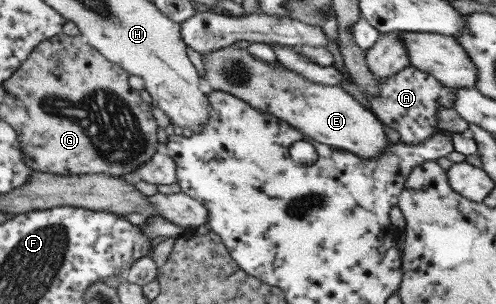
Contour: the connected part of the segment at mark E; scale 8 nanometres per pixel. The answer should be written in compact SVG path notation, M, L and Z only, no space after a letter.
M236 44L205 53L202 62L204 78L212 90L228 92L263 114L280 118L321 144L336 146L366 159L377 158L391 145L382 121L341 86L311 82L281 63L273 64L255 58L247 49Z

